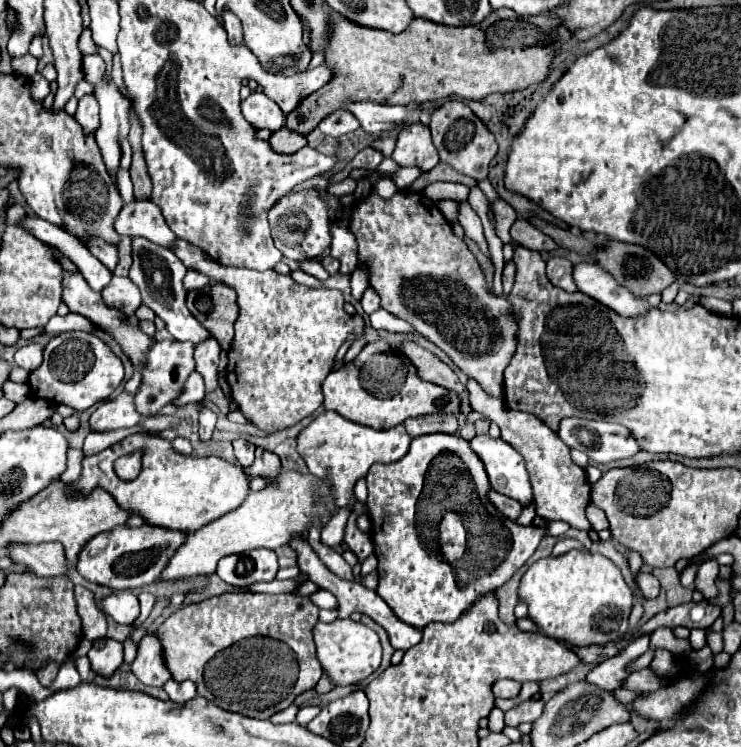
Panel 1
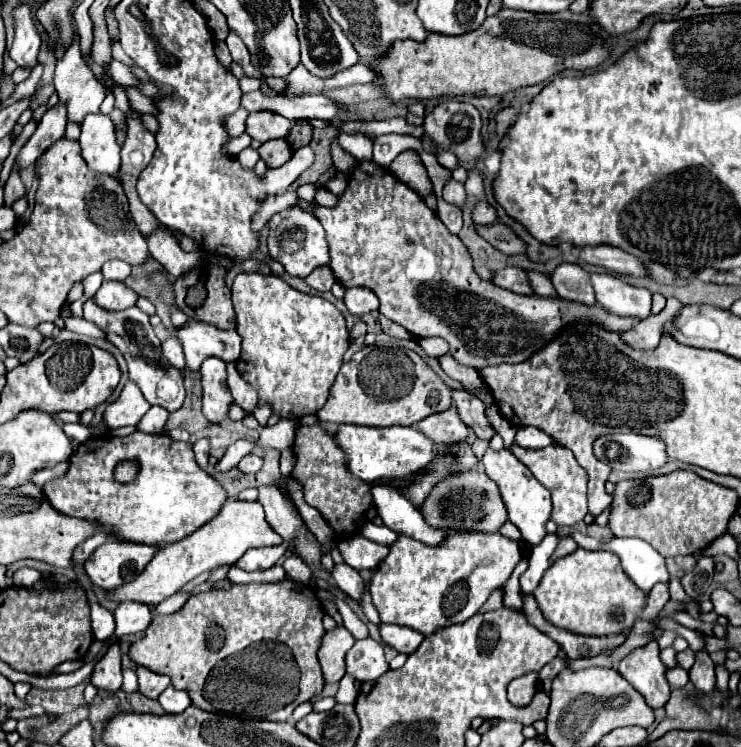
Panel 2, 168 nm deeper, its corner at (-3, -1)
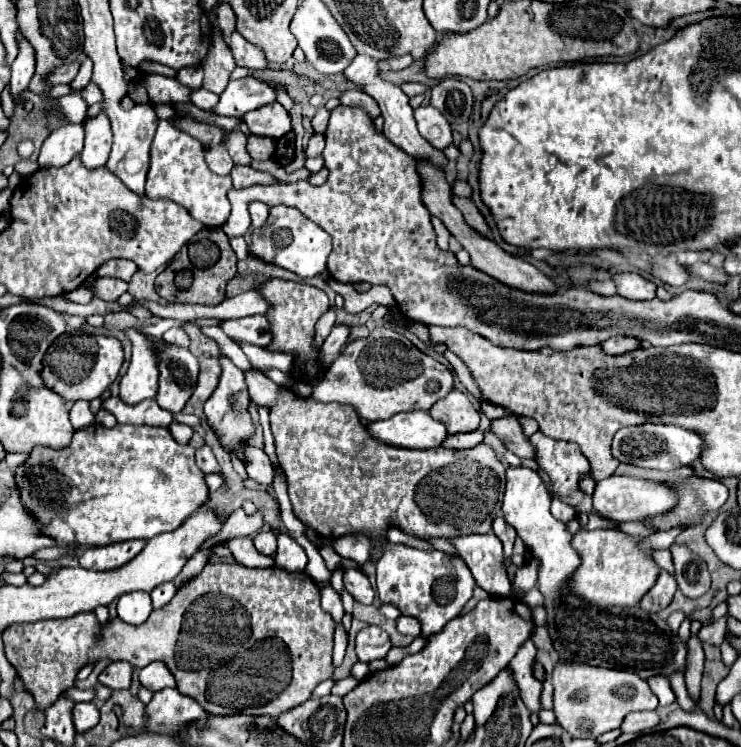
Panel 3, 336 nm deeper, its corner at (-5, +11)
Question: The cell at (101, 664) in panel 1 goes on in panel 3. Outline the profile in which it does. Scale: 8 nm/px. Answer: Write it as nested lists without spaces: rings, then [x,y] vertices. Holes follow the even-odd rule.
[[[111,662],[101,674],[99,674],[99,682],[111,690],[121,690],[121,688],[129,688],[131,684],[131,674],[133,674],[133,666],[127,662]]]

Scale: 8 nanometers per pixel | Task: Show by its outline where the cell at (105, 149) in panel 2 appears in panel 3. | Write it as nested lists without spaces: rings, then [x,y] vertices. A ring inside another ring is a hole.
[[[101,112],[95,118],[87,118],[85,124],[85,148],[81,152],[81,160],[87,168],[99,168],[107,164],[111,152],[111,126],[109,118]]]

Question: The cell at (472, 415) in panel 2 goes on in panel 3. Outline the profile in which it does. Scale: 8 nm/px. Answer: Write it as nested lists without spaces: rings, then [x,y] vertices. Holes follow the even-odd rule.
[[[515,416],[495,418],[491,420],[491,432],[501,438],[501,442],[519,458],[533,458],[531,456],[531,444],[527,444],[527,438],[521,432],[521,426]]]

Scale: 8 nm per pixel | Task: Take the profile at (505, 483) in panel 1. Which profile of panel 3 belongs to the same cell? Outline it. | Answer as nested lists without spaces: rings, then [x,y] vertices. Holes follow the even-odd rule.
[[[507,464],[507,484],[503,496],[503,518],[517,530],[525,546],[541,562],[537,588],[545,596],[549,634],[561,660],[579,660],[591,666],[623,668],[639,674],[643,680],[655,674],[669,676],[673,670],[685,670],[687,646],[667,628],[657,614],[635,608],[599,608],[585,604],[577,596],[565,596],[565,580],[581,564],[571,548],[571,534],[565,524],[551,516],[551,494],[537,470]]]

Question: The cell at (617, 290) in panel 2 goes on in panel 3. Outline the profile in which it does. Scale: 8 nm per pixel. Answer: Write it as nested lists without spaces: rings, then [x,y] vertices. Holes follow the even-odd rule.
[[[621,272],[613,276],[617,294],[627,300],[651,300],[655,298],[655,284],[635,272]]]

